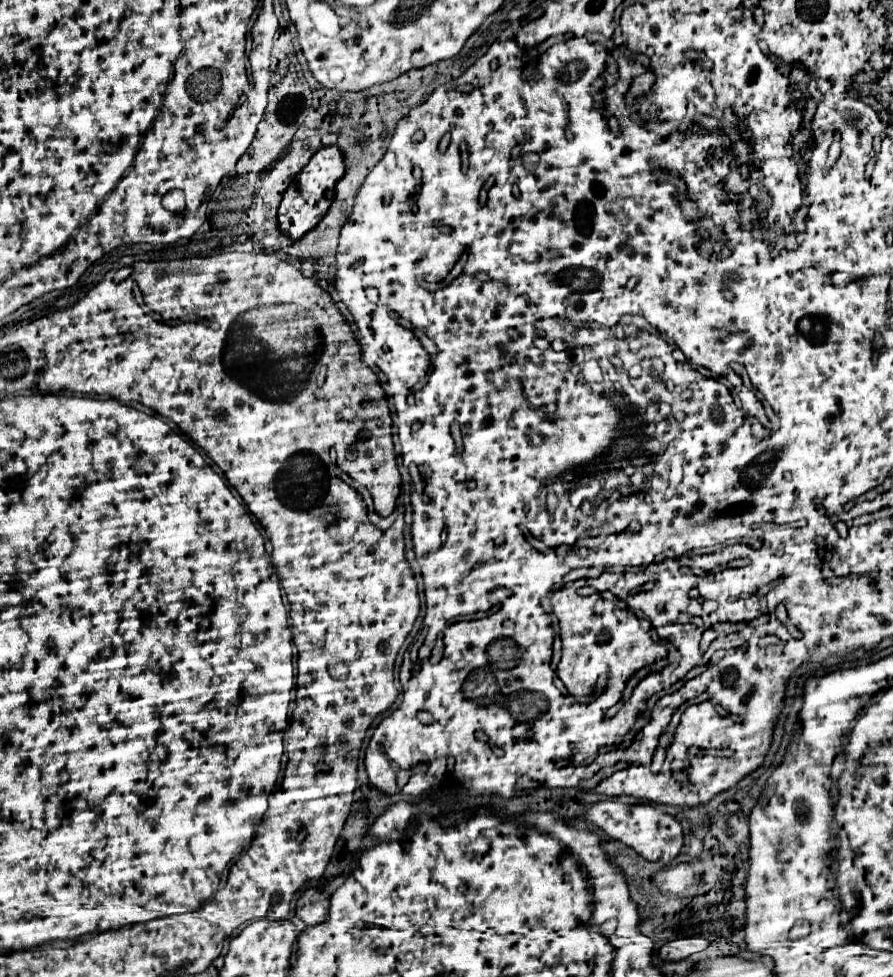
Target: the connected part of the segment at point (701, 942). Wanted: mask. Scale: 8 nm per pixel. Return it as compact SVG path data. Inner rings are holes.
M695 935L695 937L683 937L683 939L675 939L671 943L665 943L661 949L659 949L659 957L665 959L665 961L681 961L693 953L699 953L703 949L709 947L709 939L707 937L701 937L701 935Z

